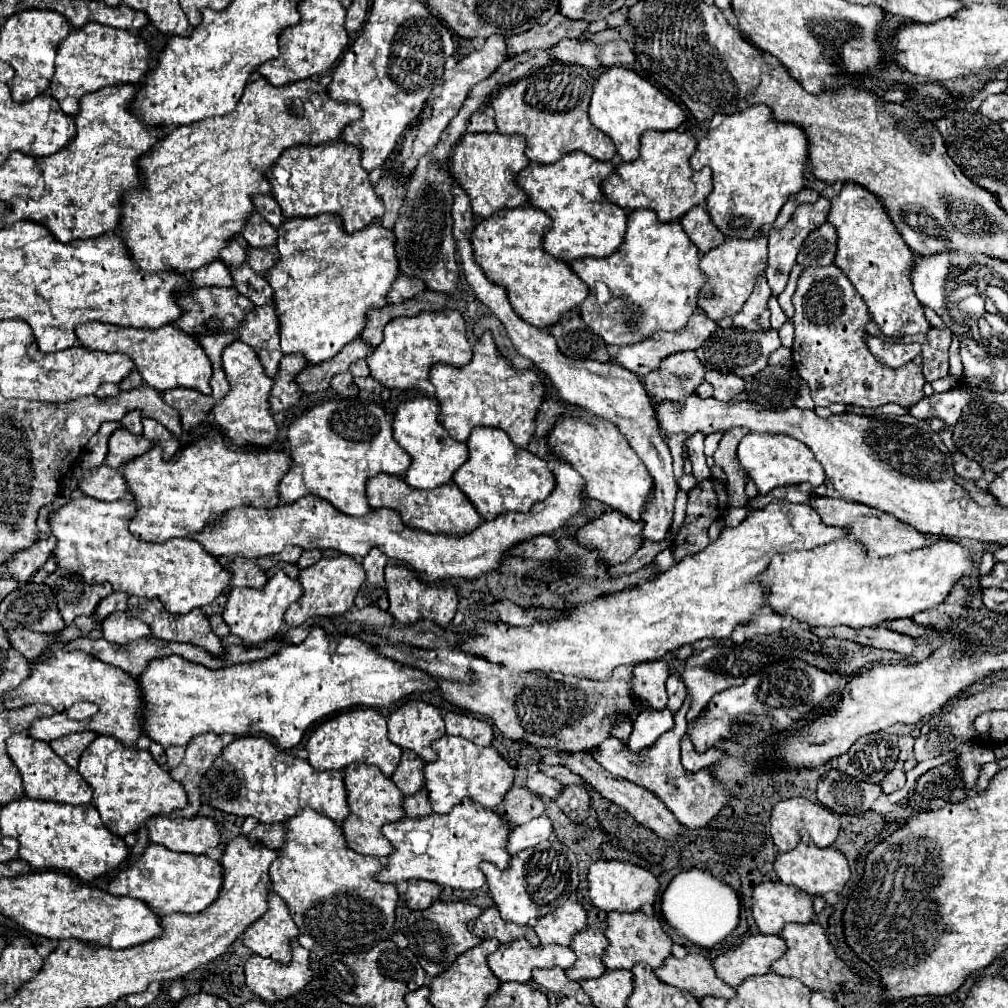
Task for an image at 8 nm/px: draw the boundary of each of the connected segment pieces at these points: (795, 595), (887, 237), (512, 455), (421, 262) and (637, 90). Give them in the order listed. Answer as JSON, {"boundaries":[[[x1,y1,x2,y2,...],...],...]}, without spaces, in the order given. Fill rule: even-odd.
{"boundaries":[[[854,536,812,548,776,554,760,582,770,592,768,606,812,626,878,626,884,620,912,618,942,604,954,584,974,570,974,554,954,540,936,540,920,550,872,558]],[[850,182,838,196,832,198,828,222,838,230,838,252,834,264,838,264,852,280,880,330,886,336,926,334,932,326,926,320,924,308,912,288,912,270,916,256,896,230,880,198,864,186]],[[474,428,468,438,468,448,470,458,458,468,452,480,464,490,484,520,494,520,504,512,526,512,534,502,550,496,556,486,554,474,548,470,546,462,526,448,514,446,498,428]],[[550,48,528,50,524,54,510,56,496,70,496,74,492,74,486,82,480,82,470,92,470,98,468,98,466,106,462,106,462,110,452,118,450,126,442,132,442,138,436,144,436,148,432,148,426,156,422,156,416,170,412,172,412,178,410,178,410,184,408,184,408,194,406,194,404,206,400,210,398,222,394,226,394,232,396,232,396,238,398,238,398,260,402,264,402,274,424,278,424,282,428,282,430,290,452,292,456,288,456,284,460,280,460,266,458,266,456,256,454,256,454,238,452,238,452,216,450,216,450,208,452,208,450,186,452,186,452,182,448,180,448,174,446,174,446,162,448,162,450,150,460,140,460,136,466,134,468,118,484,102,484,98,494,90,496,84,510,84,512,80,524,78,532,68,546,66,552,60,554,58,550,54],[434,158,440,160,444,164,444,168,436,168,432,164]],[[614,66,606,68,602,76,598,78,594,86,594,94,590,100,590,110,588,110,590,122,608,134,614,144,618,154,624,158,624,162,630,162,638,158,640,154,640,136,646,130,676,130,684,122,684,112,682,108,674,102,667,94,634,70]]]}

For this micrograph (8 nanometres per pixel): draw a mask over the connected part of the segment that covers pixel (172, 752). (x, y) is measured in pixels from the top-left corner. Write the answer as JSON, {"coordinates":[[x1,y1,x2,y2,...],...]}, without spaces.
{"coordinates":[[170,746,170,748,166,748,166,756,168,756,168,768,174,768,182,762,184,748,182,746]]}

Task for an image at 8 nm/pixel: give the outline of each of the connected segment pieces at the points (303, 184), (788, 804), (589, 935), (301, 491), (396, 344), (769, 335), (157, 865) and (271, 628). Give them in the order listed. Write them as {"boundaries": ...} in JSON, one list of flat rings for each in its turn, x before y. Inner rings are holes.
{"boundaries":[[[334,140,318,146,300,144,286,150,282,158,278,158,274,168,270,172,266,170,266,176,274,184,272,196,282,206,282,214,286,218,316,216,324,212,338,214,344,220,344,230,352,234,354,230,366,228,370,222,382,218,384,214,382,198,374,192,368,172,362,168,360,162,360,150,344,140],[280,176,286,177,286,182,279,182]],[[790,798,790,800,784,800,784,802,778,802,772,810,772,838,774,838,774,844,778,846,780,852,788,852,788,850,794,850,800,842,800,830,806,830,812,838,812,842,816,846,832,846,840,834,840,820,830,814,822,804,818,802,812,802,808,798]],[[586,928,574,936,574,942,570,946,578,956,576,964,566,970,566,976,570,980,582,982,582,980,590,980,590,978,600,978,606,972,602,954,610,946,610,942,602,930]],[[338,398,310,408,290,424,288,442,294,464,280,480,278,490,284,502,314,494,350,516,362,516,372,510,366,494,368,478,380,472,404,474,412,464,410,454,396,442,386,412,376,402,358,398]],[[420,312,412,318,394,318,386,324,382,344,366,358,370,376,374,376,384,388,410,390,418,380,430,378,430,368,438,362,452,366,466,366,472,358,472,346,466,338,466,324,460,312]],[[724,320,718,334,714,334,714,338,706,340,702,344,702,348,696,350,696,354,708,370,716,370,716,372,724,372,724,374,736,374,736,376,744,378,744,376,754,376,756,372,760,372,768,360,768,354,780,346,782,346,782,342,780,342,776,330,768,330,768,332,758,334,758,332,738,328,738,326,730,324,730,320]],[[150,844,144,850,142,858,126,868,126,876,124,870,116,874,116,878,108,886,108,892,116,896,126,894,144,900,162,916,172,912,194,914,206,910,206,906,210,906,218,898,222,890,222,882,224,882,224,872,218,860,212,860,206,854,194,856,186,852,170,852,166,850,166,846]],[[278,570,270,580,268,586,262,590,256,588,232,588,228,592,228,604,222,612,224,622,230,626,230,632,246,640,248,644,264,644,278,636,282,624,284,624,284,612,286,608,296,602,302,596,302,586,298,580,288,578,282,570]]]}

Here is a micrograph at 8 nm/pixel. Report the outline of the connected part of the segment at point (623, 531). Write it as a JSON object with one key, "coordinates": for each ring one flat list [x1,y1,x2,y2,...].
{"coordinates":[[608,510,604,516,588,522,578,530,574,540,596,550,606,564,626,562,642,542,638,542,638,530,642,530,642,520,634,522,618,510]]}

